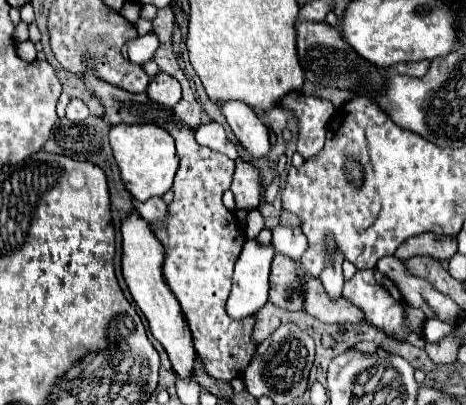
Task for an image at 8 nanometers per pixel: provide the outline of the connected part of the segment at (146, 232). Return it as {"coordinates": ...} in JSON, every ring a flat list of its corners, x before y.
{"coordinates":[[135,211,123,217,121,233,123,233,123,257,121,257,123,279,131,291,131,297,137,303,137,307,143,311,143,315,147,317,153,337,165,347,175,373,181,377,189,377,193,373,193,363,197,355,189,335,189,327,185,323,185,317,181,315,177,297,173,295,173,291,169,291,169,285,165,283,161,275,165,249,161,247,161,241,153,237,151,225,145,219,141,219,141,215,137,215]]}

